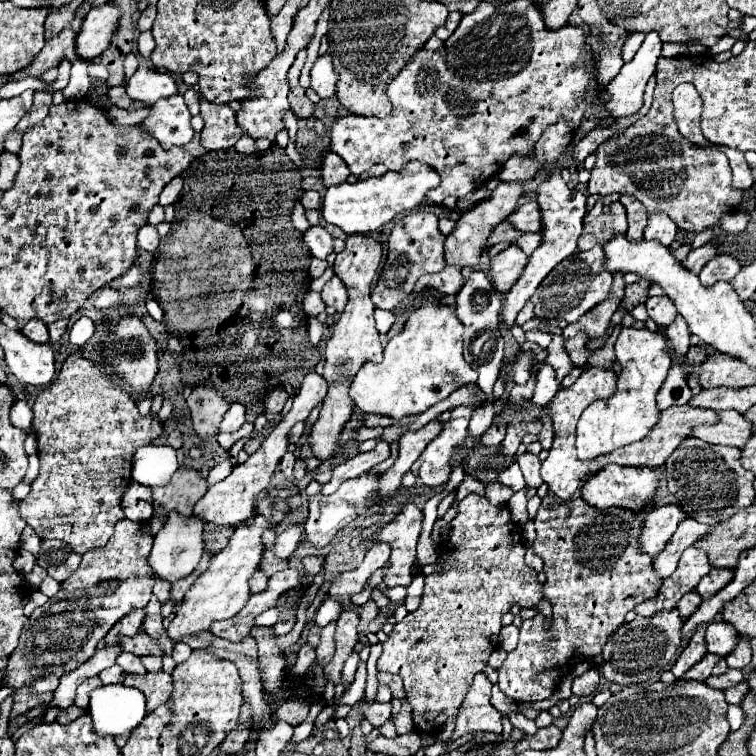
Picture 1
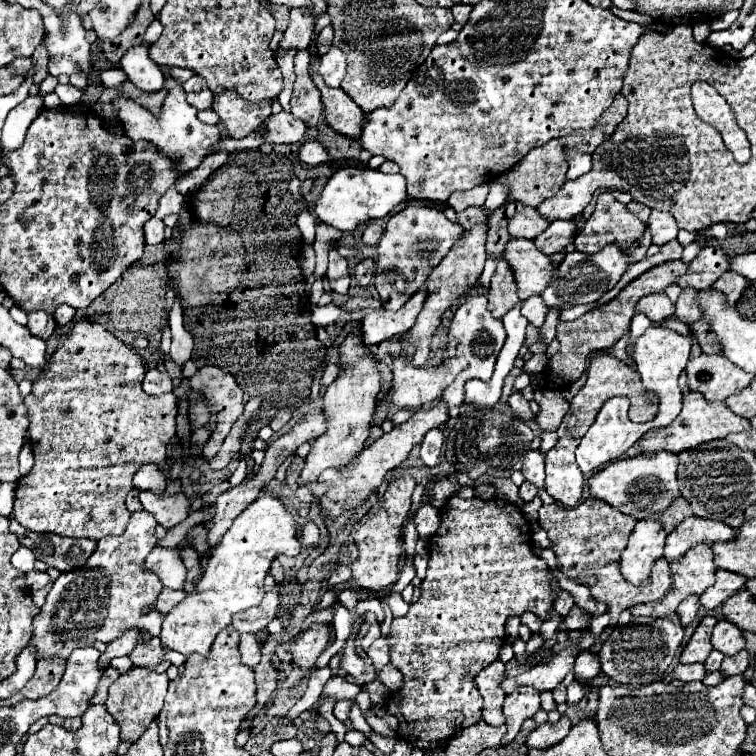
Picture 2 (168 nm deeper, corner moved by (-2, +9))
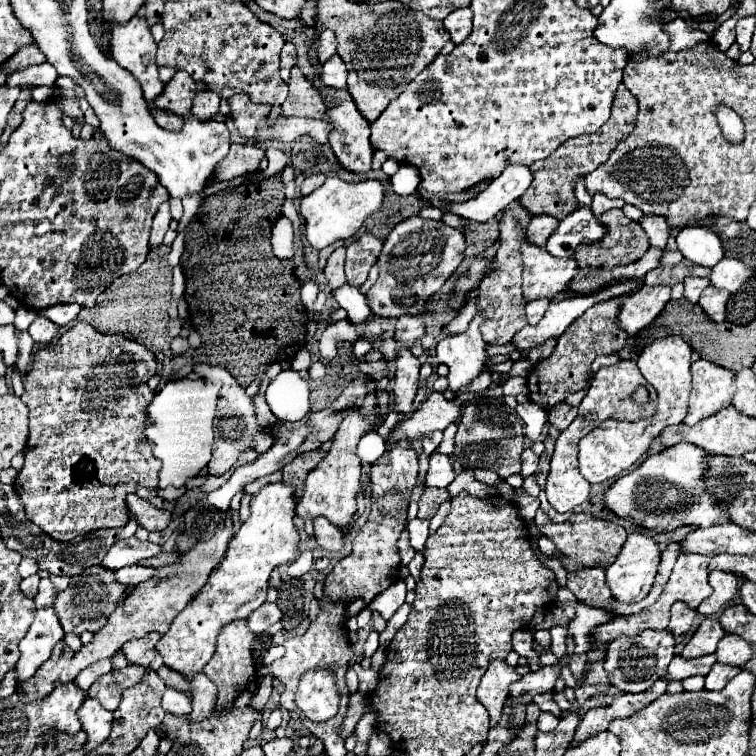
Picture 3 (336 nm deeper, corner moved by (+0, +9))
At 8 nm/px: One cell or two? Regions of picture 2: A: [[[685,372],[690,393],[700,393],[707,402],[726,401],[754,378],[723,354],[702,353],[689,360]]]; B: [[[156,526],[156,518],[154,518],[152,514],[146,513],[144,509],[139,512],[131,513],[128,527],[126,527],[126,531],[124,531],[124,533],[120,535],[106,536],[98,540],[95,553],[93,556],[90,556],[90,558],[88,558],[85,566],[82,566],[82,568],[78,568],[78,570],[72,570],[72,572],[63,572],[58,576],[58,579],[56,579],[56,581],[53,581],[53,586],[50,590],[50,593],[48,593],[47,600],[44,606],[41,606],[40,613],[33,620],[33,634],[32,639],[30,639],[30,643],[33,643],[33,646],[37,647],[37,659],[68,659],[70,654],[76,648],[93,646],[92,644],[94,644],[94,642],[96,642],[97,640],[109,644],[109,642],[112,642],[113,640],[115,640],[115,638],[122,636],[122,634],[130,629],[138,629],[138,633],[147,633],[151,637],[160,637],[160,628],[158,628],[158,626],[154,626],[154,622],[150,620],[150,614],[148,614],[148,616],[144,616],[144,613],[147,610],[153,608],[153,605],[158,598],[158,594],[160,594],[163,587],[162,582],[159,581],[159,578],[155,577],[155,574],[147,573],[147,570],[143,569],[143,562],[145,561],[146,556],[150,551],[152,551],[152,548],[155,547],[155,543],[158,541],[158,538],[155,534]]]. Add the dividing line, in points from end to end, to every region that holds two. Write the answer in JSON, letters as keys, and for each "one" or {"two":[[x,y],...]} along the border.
{"A":"one","B":"one"}

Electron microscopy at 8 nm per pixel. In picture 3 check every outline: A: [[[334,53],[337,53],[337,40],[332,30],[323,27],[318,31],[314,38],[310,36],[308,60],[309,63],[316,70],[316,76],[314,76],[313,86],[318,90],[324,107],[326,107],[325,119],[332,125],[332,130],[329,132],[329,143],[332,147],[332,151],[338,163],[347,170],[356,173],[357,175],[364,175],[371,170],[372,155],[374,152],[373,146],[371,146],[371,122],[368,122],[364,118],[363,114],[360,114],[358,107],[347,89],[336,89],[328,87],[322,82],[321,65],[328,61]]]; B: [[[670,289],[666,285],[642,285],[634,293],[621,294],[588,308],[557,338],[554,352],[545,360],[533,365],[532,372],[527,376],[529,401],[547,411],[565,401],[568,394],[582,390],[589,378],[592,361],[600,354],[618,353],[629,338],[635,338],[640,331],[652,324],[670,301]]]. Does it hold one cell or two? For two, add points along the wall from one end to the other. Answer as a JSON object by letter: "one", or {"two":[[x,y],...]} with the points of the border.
{"A":{"two":[[317,35],[319,40],[317,54],[318,58],[323,62]]},"B":{"two":[[631,293],[621,304],[617,313],[619,326],[630,337]]}}

